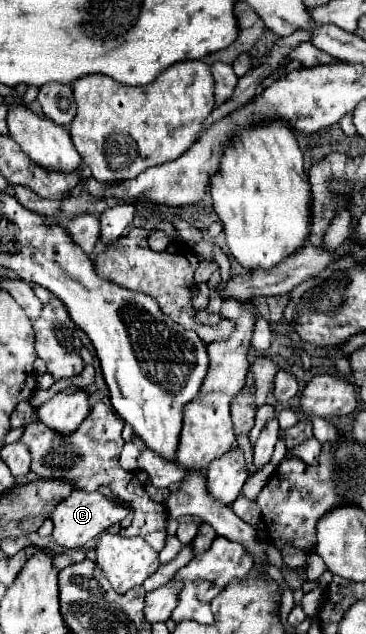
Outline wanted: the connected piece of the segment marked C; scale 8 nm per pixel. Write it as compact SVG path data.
M73 489L71 495L67 499L63 499L49 515L49 519L53 521L55 529L53 529L53 539L65 547L65 549L81 549L85 547L89 541L93 541L97 535L101 535L103 531L107 531L109 527L121 523L121 519L125 519L125 515L129 513L129 509L115 499L109 499L105 495L101 495L99 491L95 493L85 493L79 489Z

